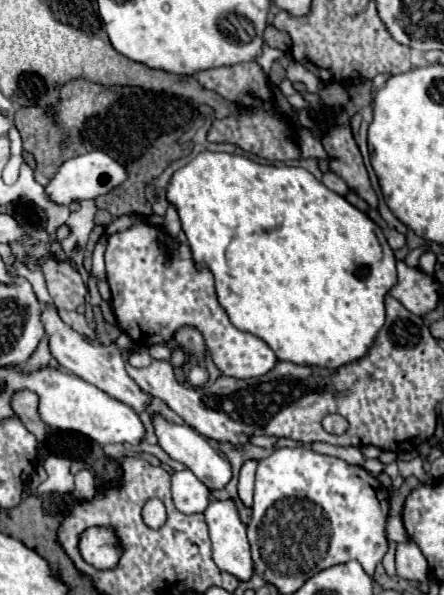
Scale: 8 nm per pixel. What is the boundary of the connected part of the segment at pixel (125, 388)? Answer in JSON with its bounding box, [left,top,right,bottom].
[40,303,150,411]

